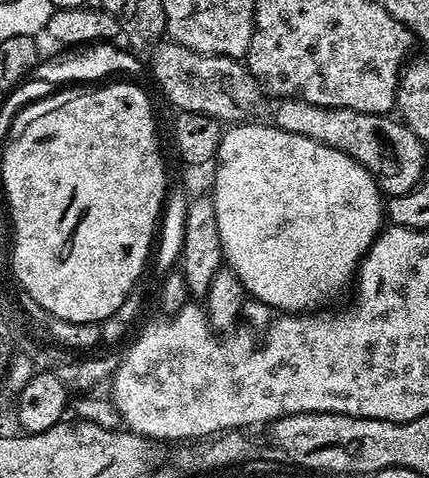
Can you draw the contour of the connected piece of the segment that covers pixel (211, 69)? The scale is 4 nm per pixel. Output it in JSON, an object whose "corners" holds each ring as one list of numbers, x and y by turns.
{"corners":[[169,38,153,45,149,52,149,71,150,68,154,71,159,90,166,95,168,103,175,104,178,112,208,114,219,122,246,122,253,117,250,115,254,108,262,104,264,89,242,60,193,52]]}

